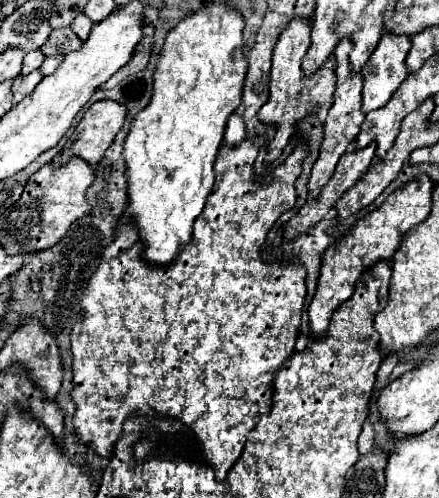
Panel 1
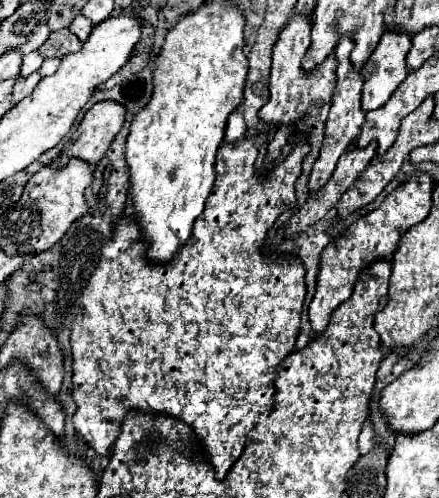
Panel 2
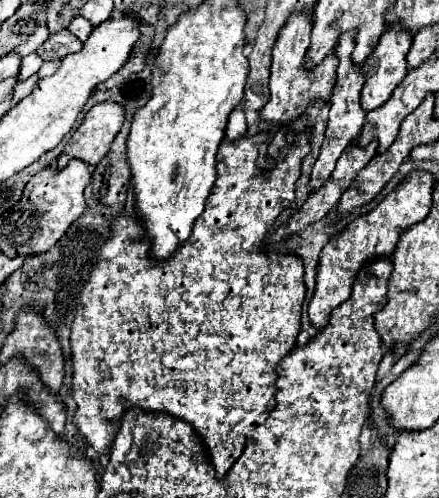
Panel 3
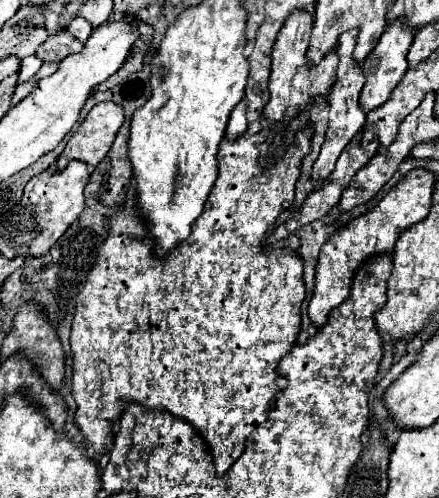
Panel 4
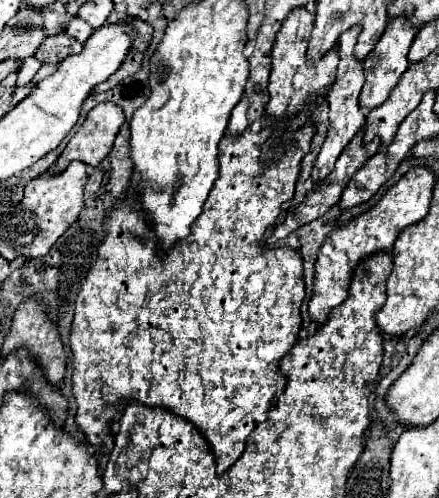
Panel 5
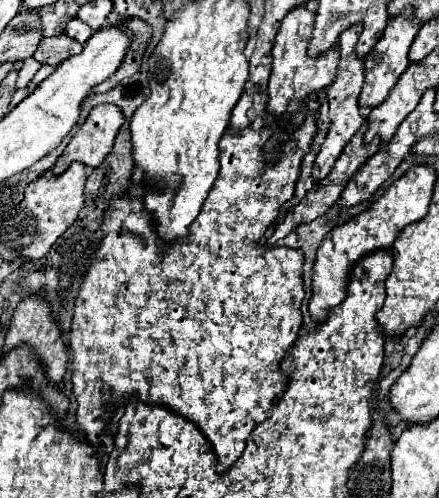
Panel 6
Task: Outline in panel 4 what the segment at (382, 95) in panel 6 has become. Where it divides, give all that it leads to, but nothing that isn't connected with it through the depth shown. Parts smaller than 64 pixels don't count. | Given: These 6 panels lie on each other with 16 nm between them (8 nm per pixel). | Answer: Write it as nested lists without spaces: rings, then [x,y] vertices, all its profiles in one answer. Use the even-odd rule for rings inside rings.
[[[400,20],[388,24],[386,32],[380,36],[380,42],[376,44],[376,48],[372,50],[372,54],[362,64],[362,72],[366,76],[366,84],[364,84],[362,94],[360,94],[360,106],[364,110],[374,110],[374,108],[382,106],[390,98],[392,90],[400,84],[400,80],[404,78],[404,74],[408,72],[406,54],[410,50],[412,38],[414,38],[414,32],[408,26],[404,28],[404,24]]]

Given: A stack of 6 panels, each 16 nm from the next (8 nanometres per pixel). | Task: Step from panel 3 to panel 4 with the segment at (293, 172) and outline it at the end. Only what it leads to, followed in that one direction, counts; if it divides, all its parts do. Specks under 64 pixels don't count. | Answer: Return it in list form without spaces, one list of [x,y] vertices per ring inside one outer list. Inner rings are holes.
[[[306,128],[302,132],[296,132],[294,142],[288,146],[288,156],[292,156],[292,168],[260,168],[258,166],[258,146],[262,142],[266,142],[268,132],[262,130],[258,134],[242,134],[236,140],[228,140],[224,138],[220,142],[218,151],[218,178],[214,182],[214,188],[206,200],[204,212],[196,218],[194,226],[192,226],[192,234],[188,236],[188,240],[184,240],[184,244],[180,244],[180,248],[176,248],[168,258],[160,260],[156,256],[152,256],[152,240],[148,238],[148,232],[144,230],[144,224],[140,222],[140,216],[136,210],[120,210],[118,214],[112,216],[112,222],[108,224],[108,240],[100,246],[100,254],[98,260],[94,264],[94,268],[88,274],[88,280],[84,284],[84,288],[80,290],[78,298],[76,298],[76,316],[72,322],[72,334],[70,334],[70,344],[72,344],[72,396],[78,404],[76,416],[74,416],[74,424],[78,426],[78,430],[84,434],[86,442],[98,452],[98,454],[106,454],[108,444],[114,440],[116,436],[116,424],[122,418],[122,412],[126,412],[126,408],[130,404],[140,404],[142,408],[148,410],[162,410],[162,412],[170,412],[178,418],[184,418],[186,422],[190,422],[194,426],[194,430],[202,436],[202,440],[206,442],[206,446],[210,448],[210,454],[214,458],[214,466],[216,466],[216,476],[222,478],[228,468],[240,458],[240,454],[244,452],[244,444],[248,434],[268,418],[268,414],[274,410],[276,404],[276,394],[278,394],[278,364],[280,360],[292,350],[298,332],[300,332],[300,306],[306,294],[304,288],[304,268],[302,268],[302,258],[284,248],[284,250],[270,250],[270,252],[260,252],[259,247],[265,237],[266,232],[275,223],[277,217],[282,212],[282,204],[284,201],[293,201],[295,197],[295,184],[300,176],[300,164],[302,158],[310,152],[310,136],[312,130]]]

